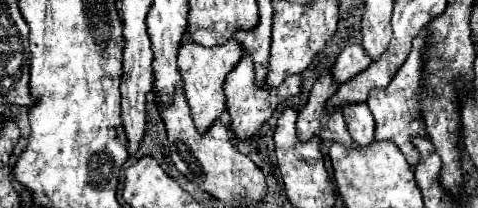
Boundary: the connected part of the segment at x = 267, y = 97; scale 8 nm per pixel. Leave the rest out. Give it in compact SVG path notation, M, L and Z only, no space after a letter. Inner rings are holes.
M245 55L241 59L241 63L229 73L229 77L225 79L223 85L223 93L227 97L227 111L231 117L231 131L239 141L247 141L251 139L261 127L263 123L273 115L273 111L285 103L289 97L299 95L301 91L301 77L299 75L291 75L283 81L283 85L279 85L279 89L257 89L255 81L253 81L253 61L249 55Z

